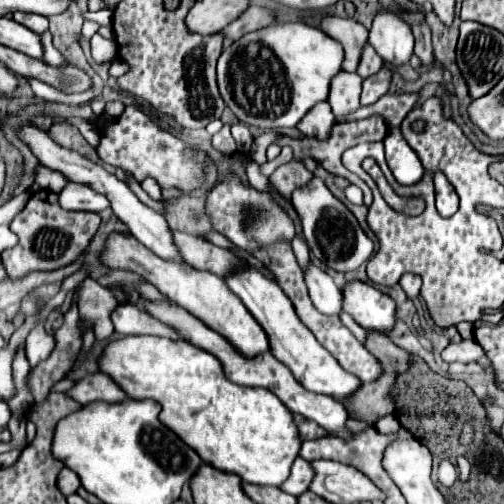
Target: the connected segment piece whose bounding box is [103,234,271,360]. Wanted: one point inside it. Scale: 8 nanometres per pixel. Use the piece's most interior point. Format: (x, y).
(205, 295)

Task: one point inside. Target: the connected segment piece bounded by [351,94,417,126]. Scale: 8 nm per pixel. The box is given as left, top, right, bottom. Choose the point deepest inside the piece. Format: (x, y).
(393, 108)

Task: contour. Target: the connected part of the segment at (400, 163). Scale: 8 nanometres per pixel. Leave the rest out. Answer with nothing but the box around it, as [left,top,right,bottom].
[383,128,425,186]

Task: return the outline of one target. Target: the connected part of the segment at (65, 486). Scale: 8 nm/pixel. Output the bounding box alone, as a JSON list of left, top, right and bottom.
[57,466,81,496]

